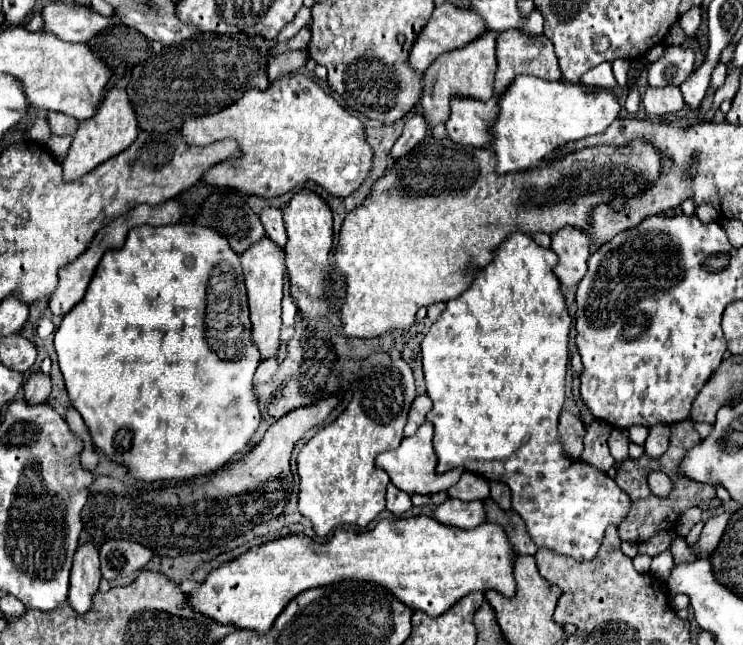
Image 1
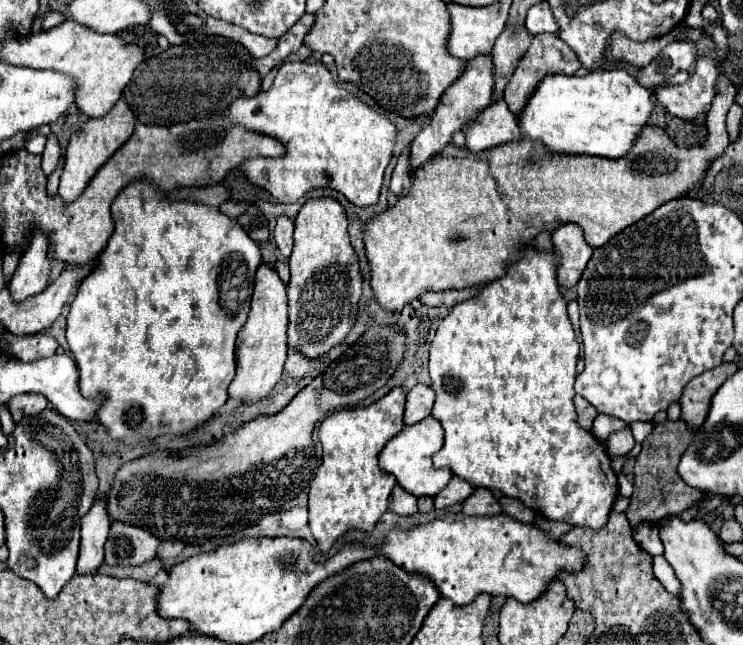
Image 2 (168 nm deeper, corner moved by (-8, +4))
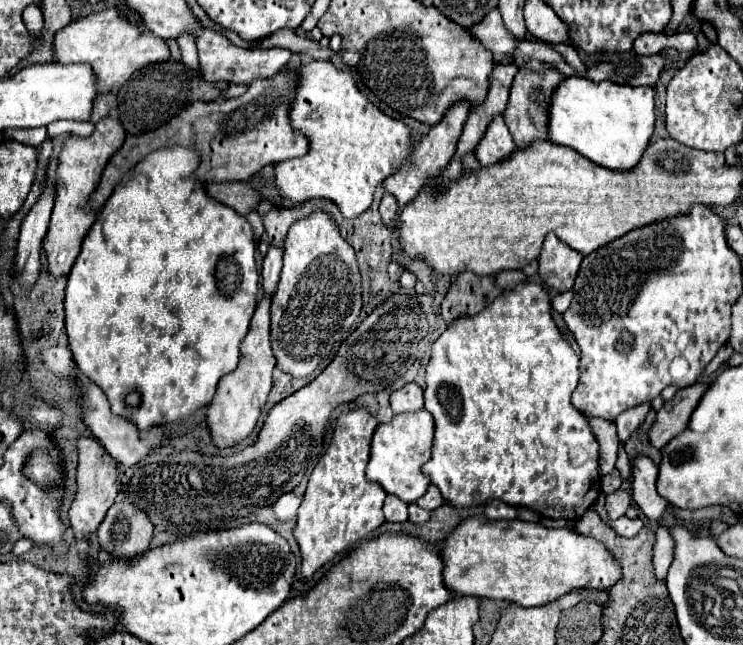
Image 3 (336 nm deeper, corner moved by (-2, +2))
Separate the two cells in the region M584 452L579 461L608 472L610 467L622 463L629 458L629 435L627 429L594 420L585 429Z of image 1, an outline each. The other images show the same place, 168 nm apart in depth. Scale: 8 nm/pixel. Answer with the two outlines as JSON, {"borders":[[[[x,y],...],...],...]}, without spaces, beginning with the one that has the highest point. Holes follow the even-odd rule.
{"borders":[[[[594,420],[588,428],[585,429],[584,452],[580,456],[579,461],[585,462],[590,466],[608,472],[610,467],[616,465],[614,458],[610,455],[607,446],[608,437],[612,432],[614,425]]],[[[614,427],[608,437],[607,446],[616,465],[628,460],[630,444],[627,429]]]]}

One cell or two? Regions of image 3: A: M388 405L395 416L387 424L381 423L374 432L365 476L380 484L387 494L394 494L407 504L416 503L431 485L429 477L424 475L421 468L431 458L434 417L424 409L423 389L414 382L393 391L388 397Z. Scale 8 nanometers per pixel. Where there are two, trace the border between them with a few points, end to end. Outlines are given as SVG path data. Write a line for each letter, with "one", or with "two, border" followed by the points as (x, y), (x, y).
A: two, border (423, 409), (409, 412), (395, 415)

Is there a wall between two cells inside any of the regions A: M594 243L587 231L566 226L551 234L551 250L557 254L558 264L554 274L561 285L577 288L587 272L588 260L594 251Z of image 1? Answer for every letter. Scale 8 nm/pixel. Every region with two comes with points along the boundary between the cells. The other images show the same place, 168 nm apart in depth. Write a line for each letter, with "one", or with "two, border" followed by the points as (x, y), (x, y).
A: one

